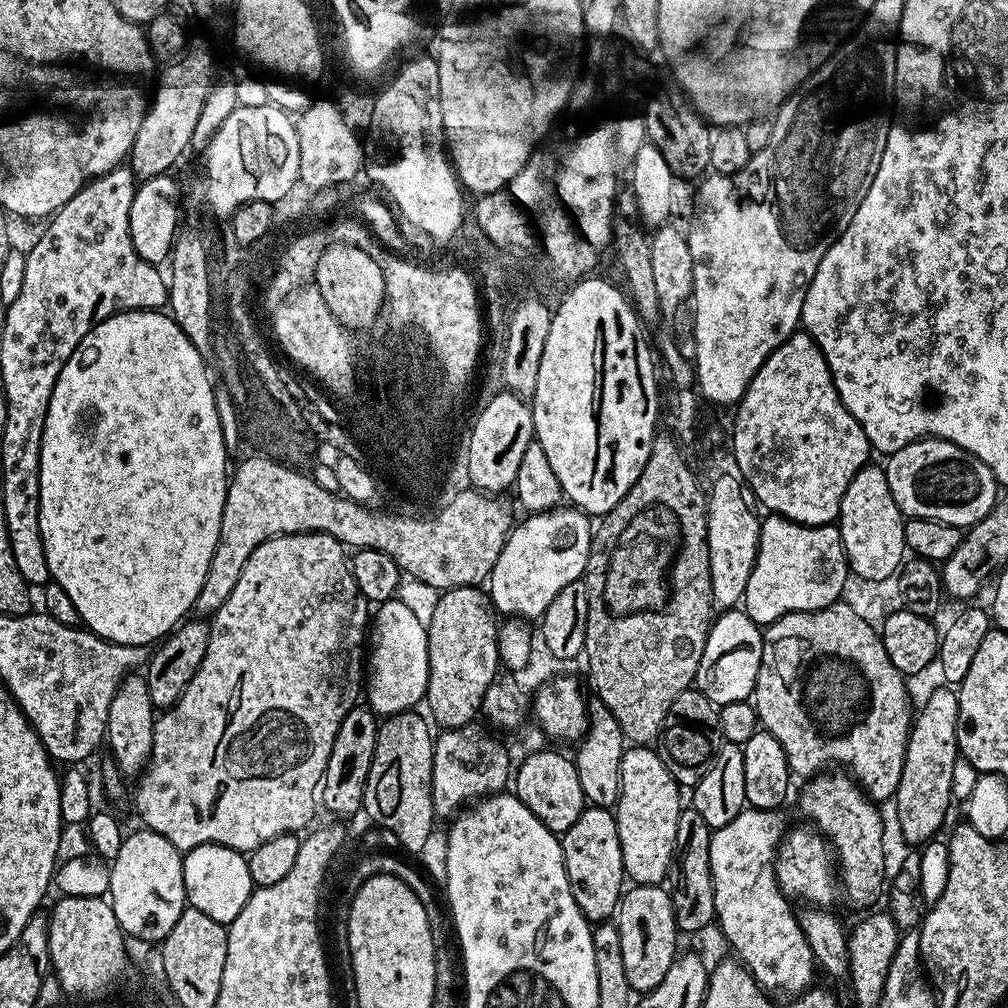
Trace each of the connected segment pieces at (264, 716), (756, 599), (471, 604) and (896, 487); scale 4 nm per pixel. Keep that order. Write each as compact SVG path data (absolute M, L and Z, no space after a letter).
M295 532L289 536L271 536L259 544L254 554L246 558L246 566L242 566L230 598L226 598L223 606L211 617L206 658L202 658L190 686L178 703L161 711L155 721L151 756L148 757L146 767L139 773L140 785L136 788L136 808L144 823L141 825L147 831L162 834L182 854L203 844L221 844L233 848L235 852L247 854L270 838L287 832L299 833L299 828L307 829L307 824L318 809L318 789L324 779L326 762L330 758L338 726L342 726L342 718L346 718L348 711L357 707L356 695L362 692L360 663L363 660L365 663L366 652L360 647L366 644L364 627L367 624L369 627L369 601L364 599L352 576L350 556L345 545L339 544L333 536L325 532Z
M768 514L760 521L758 554L754 570L750 570L750 582L746 582L742 608L761 626L791 612L817 612L843 597L848 575L848 560L835 523L796 524L784 516Z
M477 585L449 588L439 596L425 627L428 682L424 702L437 727L465 728L475 721L478 710L484 706L486 691L496 678L498 616L491 595Z
M926 436L902 446L902 450L891 453L887 460L888 464L883 465L886 482L905 517L937 520L967 530L996 505L998 485L990 466L954 442Z

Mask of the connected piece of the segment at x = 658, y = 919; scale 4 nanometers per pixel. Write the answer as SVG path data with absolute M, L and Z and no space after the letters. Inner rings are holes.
M659 884L629 887L620 897L614 923L622 942L622 966L626 966L628 985L633 993L647 994L660 985L666 970L670 970L672 961L678 955L678 929L667 887Z

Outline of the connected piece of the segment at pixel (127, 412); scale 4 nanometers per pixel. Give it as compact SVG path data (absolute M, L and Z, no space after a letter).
M160 310L118 312L95 324L90 334L78 342L66 366L62 366L62 374L58 374L58 382L50 394L40 447L40 529L50 577L62 586L62 590L66 590L66 594L70 594L70 602L74 602L83 627L114 644L155 645L192 612L198 590L202 590L202 582L206 582L210 558L214 558L216 553L218 530L222 526L222 510L228 493L230 449L223 440L214 382L208 377L210 368L172 316L164 314Z

